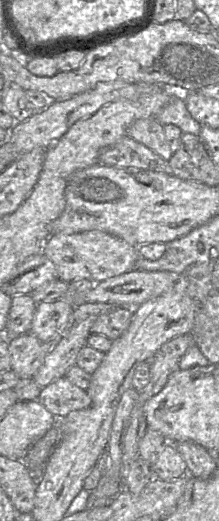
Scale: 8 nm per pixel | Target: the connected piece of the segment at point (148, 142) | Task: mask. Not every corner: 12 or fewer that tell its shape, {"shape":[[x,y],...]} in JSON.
{"shape":[[156,118],[136,120],[127,135],[166,161],[173,153]]}

